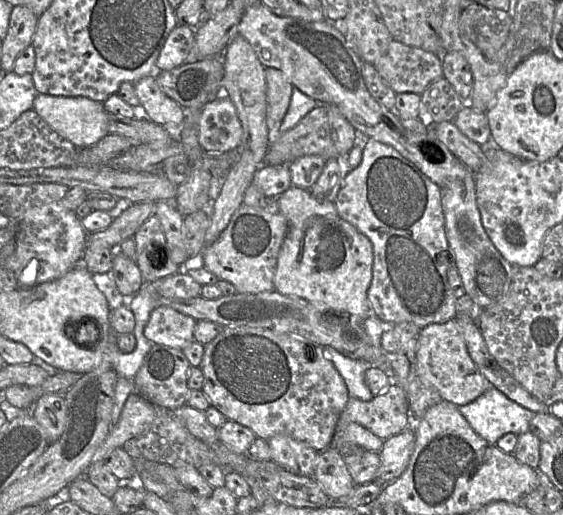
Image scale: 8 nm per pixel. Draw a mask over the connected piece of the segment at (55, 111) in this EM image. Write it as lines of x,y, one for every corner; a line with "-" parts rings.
38,93
33,101
34,110
61,137
80,149
88,149
109,134
108,120
103,103
87,97
65,97

